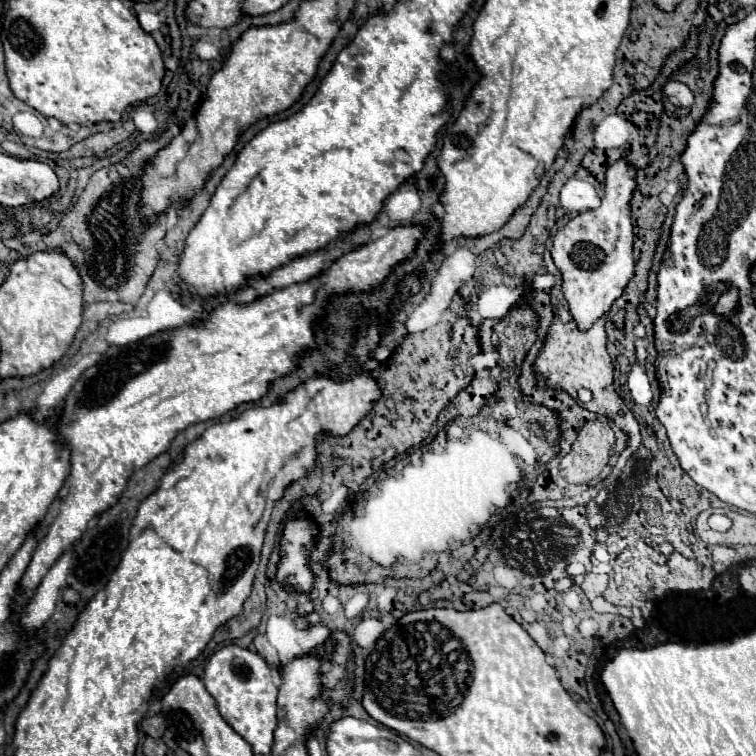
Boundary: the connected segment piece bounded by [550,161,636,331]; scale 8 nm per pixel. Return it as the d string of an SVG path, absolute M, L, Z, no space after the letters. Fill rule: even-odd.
M616 161L606 171L606 195L602 205L572 217L552 239L552 261L562 275L562 293L580 331L590 329L610 309L634 275L634 233L628 205L634 187L636 181L634 177L628 177L628 165Z

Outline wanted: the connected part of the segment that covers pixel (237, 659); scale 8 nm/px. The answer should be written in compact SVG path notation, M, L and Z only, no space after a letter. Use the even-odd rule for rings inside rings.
M226 645L212 655L202 681L206 691L214 697L222 719L252 745L256 755L268 755L272 751L274 729L278 725L278 687L272 681L272 671L266 661L250 649Z

